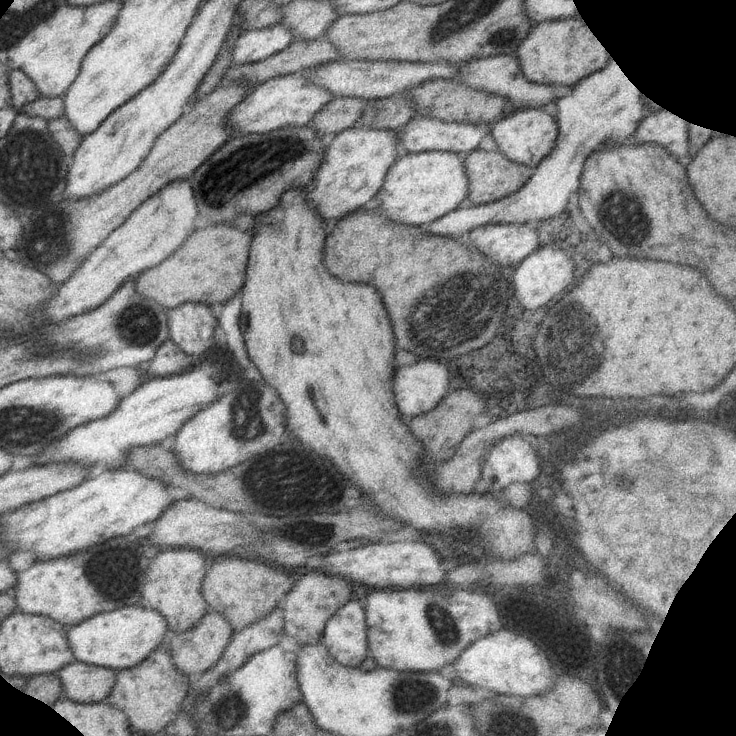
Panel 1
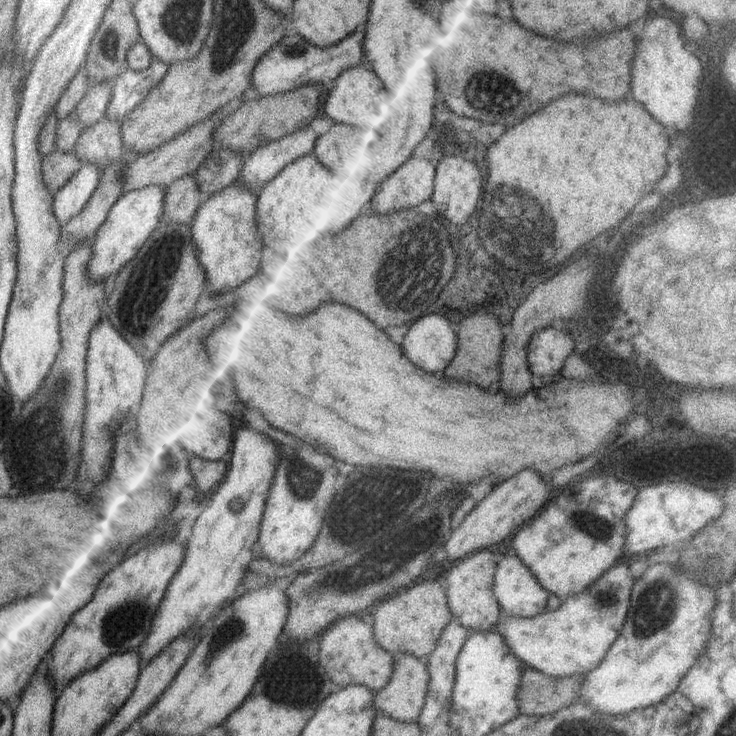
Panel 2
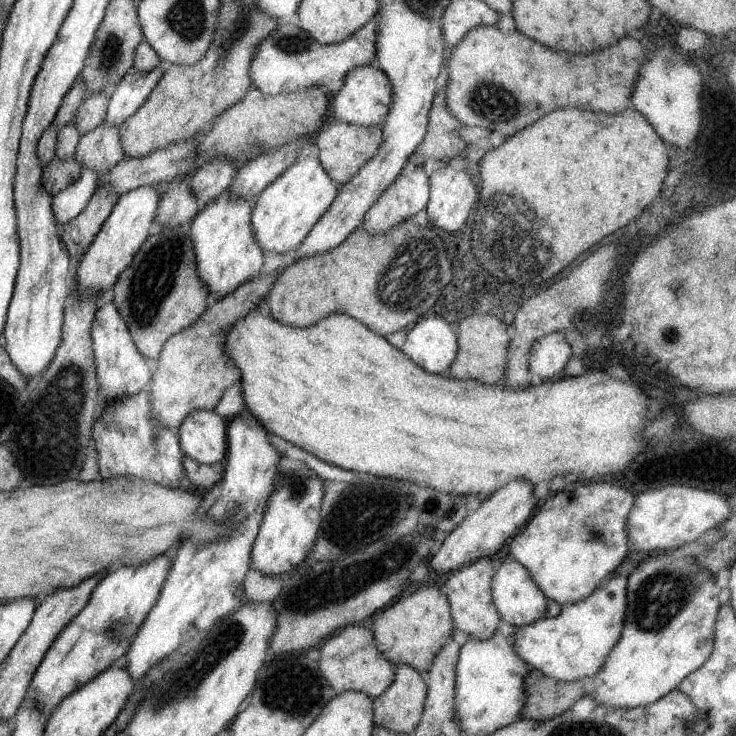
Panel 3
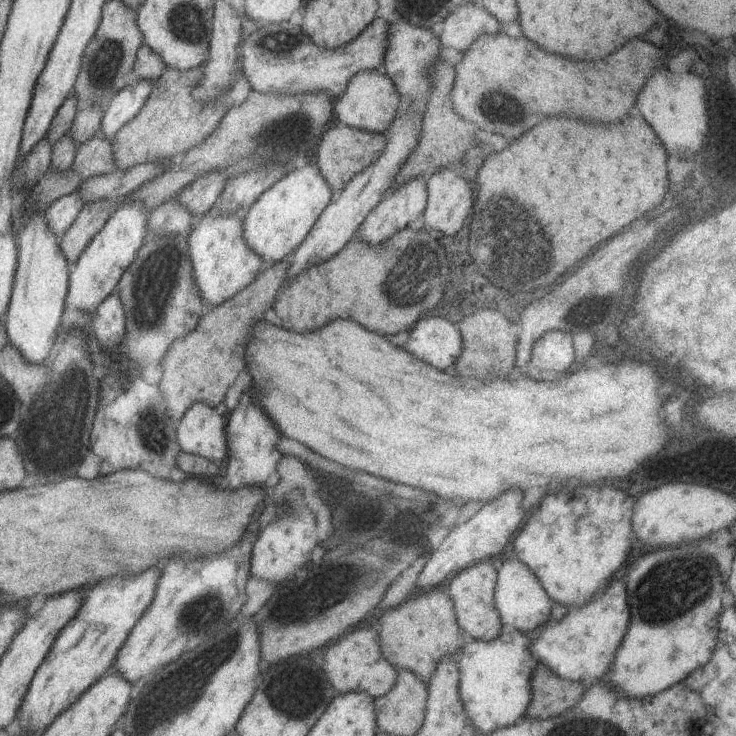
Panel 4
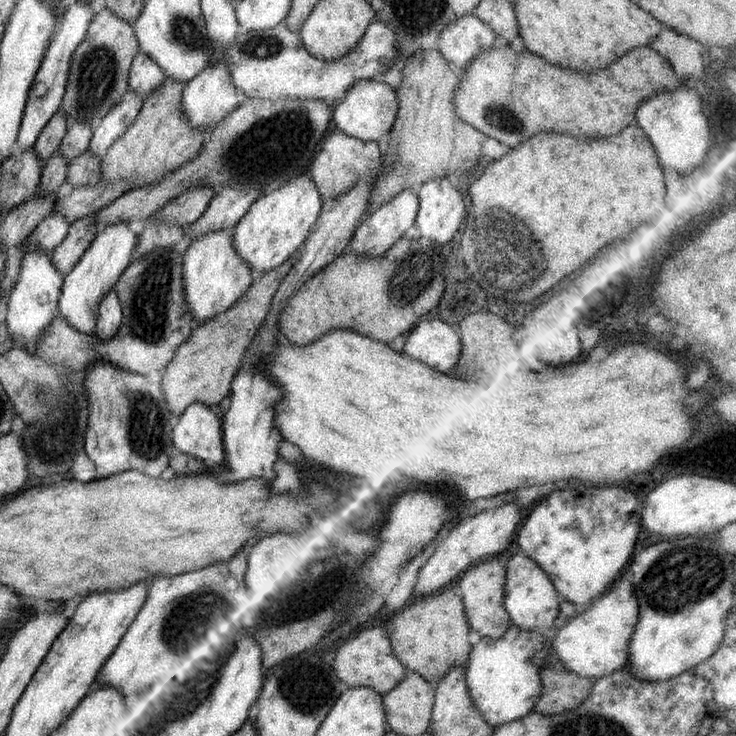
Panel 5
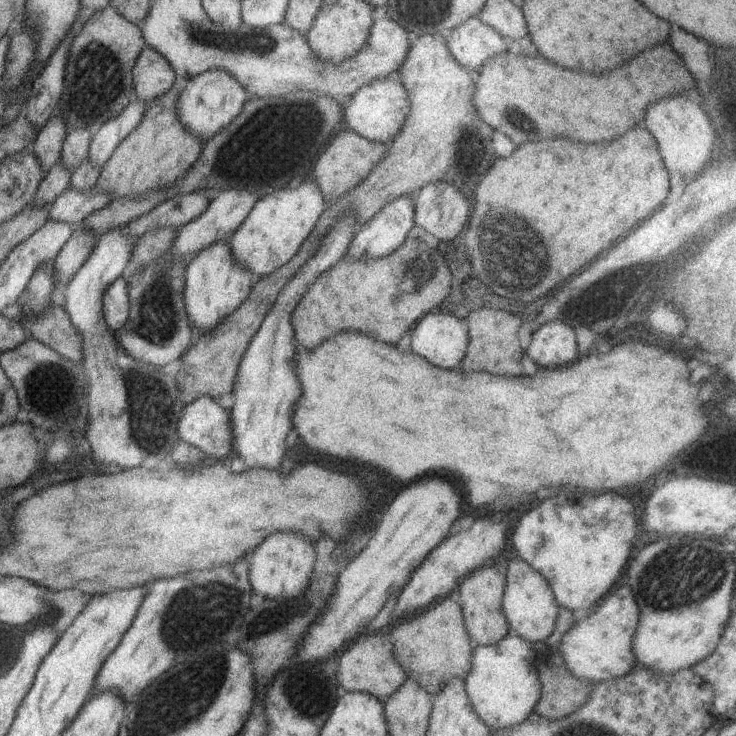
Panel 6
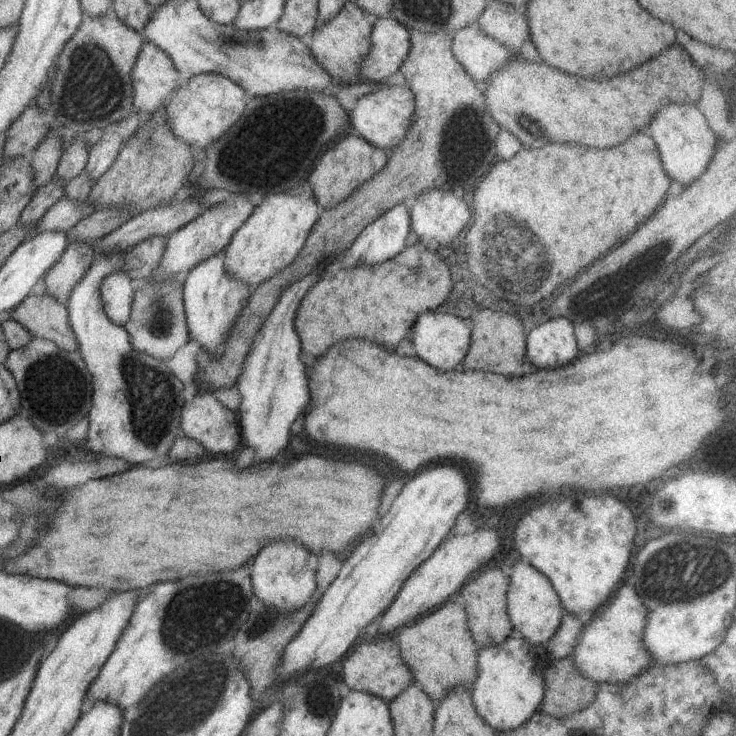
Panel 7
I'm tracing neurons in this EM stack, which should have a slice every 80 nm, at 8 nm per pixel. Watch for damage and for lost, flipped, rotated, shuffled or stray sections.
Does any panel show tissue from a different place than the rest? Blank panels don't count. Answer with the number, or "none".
none

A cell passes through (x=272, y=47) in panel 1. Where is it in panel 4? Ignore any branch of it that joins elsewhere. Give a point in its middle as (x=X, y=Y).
(x=63, y=213)

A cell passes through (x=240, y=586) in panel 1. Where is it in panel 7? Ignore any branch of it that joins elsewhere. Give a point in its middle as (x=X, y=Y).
(x=441, y=652)

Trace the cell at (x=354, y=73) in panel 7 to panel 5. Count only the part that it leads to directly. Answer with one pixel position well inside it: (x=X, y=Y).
(x=334, y=27)

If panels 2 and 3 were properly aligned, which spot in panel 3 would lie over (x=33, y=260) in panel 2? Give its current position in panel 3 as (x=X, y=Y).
(x=37, y=255)

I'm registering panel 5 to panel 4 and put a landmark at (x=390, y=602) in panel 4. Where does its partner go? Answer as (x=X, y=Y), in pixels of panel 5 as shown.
(x=395, y=597)

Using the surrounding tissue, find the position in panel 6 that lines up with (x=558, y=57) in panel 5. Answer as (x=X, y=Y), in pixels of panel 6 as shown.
(x=563, y=52)

